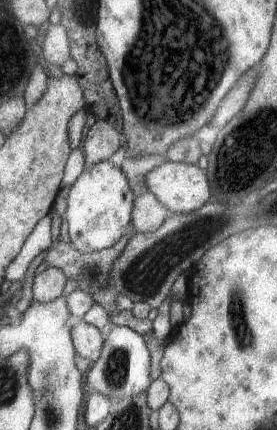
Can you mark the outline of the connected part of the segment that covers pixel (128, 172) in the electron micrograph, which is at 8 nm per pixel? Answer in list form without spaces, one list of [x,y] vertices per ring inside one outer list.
[[[127,155],[124,158],[121,169],[136,197],[148,192],[146,173],[160,166],[164,161],[166,156],[161,155],[134,155],[133,157]]]

